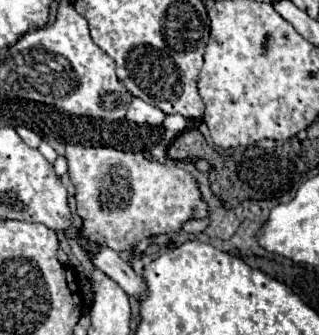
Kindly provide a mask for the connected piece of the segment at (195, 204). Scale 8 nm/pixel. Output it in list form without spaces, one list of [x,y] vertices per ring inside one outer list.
[[[74,144],[66,146],[66,158],[86,234],[116,252],[132,250],[148,236],[180,232],[186,220],[208,216],[196,180],[178,166],[150,162],[136,152]]]

